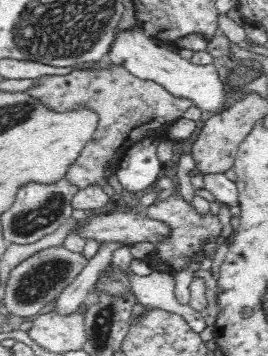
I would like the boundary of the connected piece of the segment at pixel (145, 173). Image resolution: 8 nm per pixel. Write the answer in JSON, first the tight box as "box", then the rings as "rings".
{"box":[114,134,163,194],"rings":[[[157,134],[152,139],[139,141],[127,149],[114,175],[121,188],[138,194],[157,182],[163,166],[157,156],[157,147],[162,141]]]}

